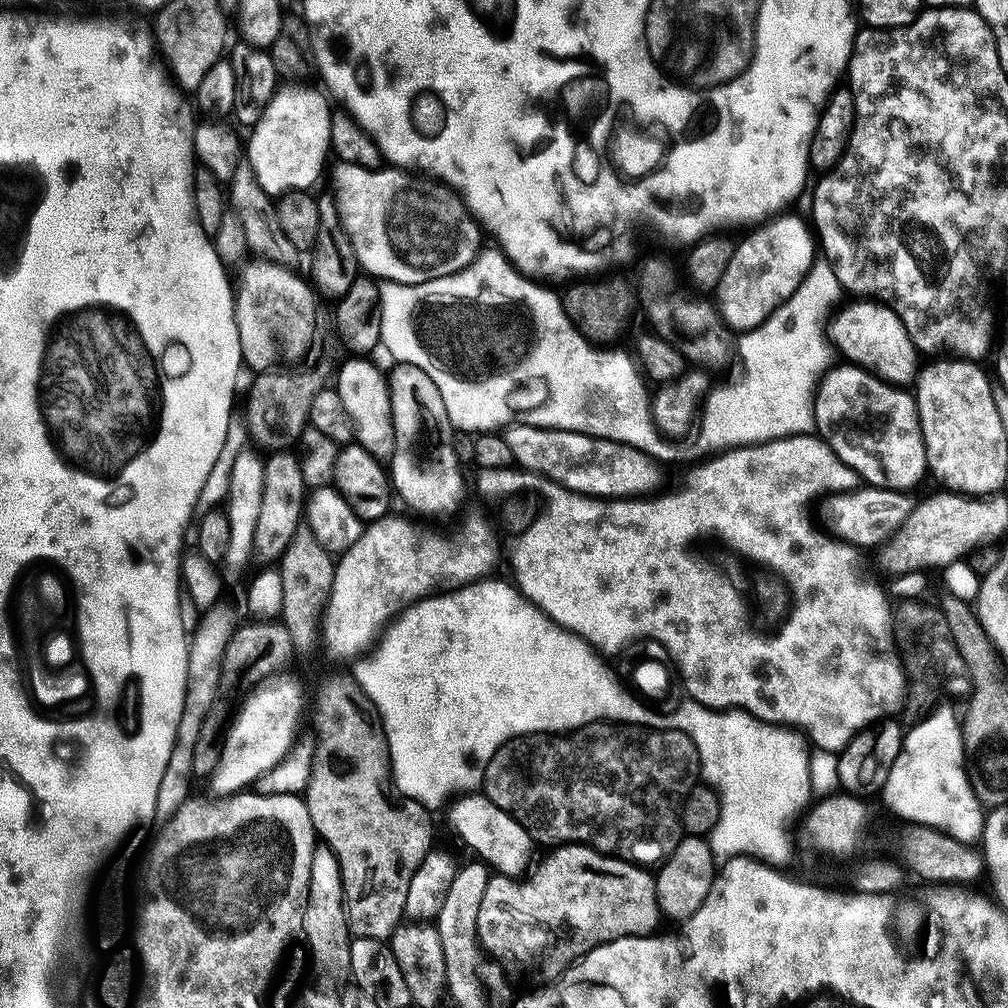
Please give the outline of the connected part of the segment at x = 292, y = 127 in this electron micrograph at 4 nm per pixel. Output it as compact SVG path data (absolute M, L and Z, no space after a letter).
M300 82L277 87L272 102L251 129L249 136L252 137L246 140L246 163L254 170L258 186L273 198L283 197L286 192L311 189L324 168L324 159L330 156L333 109L328 108L329 97L319 87L307 88L296 83Z

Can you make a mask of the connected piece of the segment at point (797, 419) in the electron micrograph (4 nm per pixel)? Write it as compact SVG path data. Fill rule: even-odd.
M817 258L813 260L806 278L802 278L798 290L790 294L787 302L779 304L756 328L747 329L741 335L744 336L741 340L739 337L738 356L744 359L744 377L733 384L724 384L721 388L713 387L698 416L700 437L696 444L702 451L708 452L704 454L719 454L730 448L765 444L767 440L782 440L785 436L807 436L815 429L816 389L833 363L832 352L834 356L834 348L826 329L834 309L841 303L840 296L842 297L842 289L832 265L823 258Z

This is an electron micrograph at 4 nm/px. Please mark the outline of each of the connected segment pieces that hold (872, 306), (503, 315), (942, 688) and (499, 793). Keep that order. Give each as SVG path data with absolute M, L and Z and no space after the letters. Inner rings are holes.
M860 298L852 303L856 304L845 303L830 324L830 336L839 355L841 352L845 361L857 368L865 368L890 384L911 385L918 375L918 353L901 313L883 302L873 302L868 298Z
M485 247L480 251L474 258L474 262L470 262L461 272L417 284L399 284L393 280L385 280L380 284L380 342L383 351L388 351L393 356L393 361L418 366L418 370L422 370L430 377L430 382L438 386L438 394L442 394L442 402L446 406L446 414L450 418L453 429L464 434L492 434L497 430L507 429L515 423L537 424L540 428L553 427L567 432L584 432L587 436L595 436L601 440L614 440L617 444L629 444L631 448L637 448L639 452L644 452L660 462L682 459L684 452L676 445L679 443L669 442L662 438L656 425L650 419L650 392L644 389L646 380L637 361L631 355L628 357L624 352L608 352L612 350L589 343L588 339L572 324L571 318L564 313L563 299L559 295L555 296L550 289L540 285L543 283L519 272L499 247L491 247Z
M905 599L897 603L894 608L894 619L890 625L894 633L894 648L900 657L900 663L904 665L906 677L906 695L904 697L904 707L902 716L905 721L915 722L924 719L933 708L941 703L940 700L946 698L964 698L971 693L972 676L968 672L960 672L960 676L948 676L948 668L944 668L944 660L936 656L936 644L944 640L944 644L956 644L950 634L950 626L946 626L946 618L940 613L939 607L922 603L919 599ZM952 680L960 680L960 688L952 688Z
M597 722L584 724L567 734L529 734L516 736L505 742L490 758L490 762L484 767L483 795L494 802L506 814L510 814L519 824L525 828L537 845L559 846L561 844L586 844L602 852L606 856L618 856L622 860L630 860L633 864L641 866L659 865L678 846L682 839L680 826L680 806L684 797L690 794L690 790L696 787L701 779L700 759L694 742L684 732L677 728L661 727L660 732L648 732L647 727L634 724L621 724L619 722Z

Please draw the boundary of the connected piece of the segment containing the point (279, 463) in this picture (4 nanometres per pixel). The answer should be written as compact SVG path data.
M288 450L271 453L264 460L262 510L258 510L258 526L254 526L252 547L257 557L260 555L264 560L279 561L286 546L290 546L290 542L301 527L305 499L306 489L299 459Z

